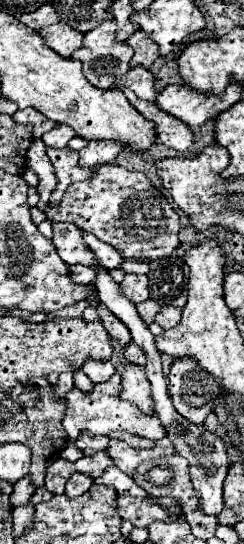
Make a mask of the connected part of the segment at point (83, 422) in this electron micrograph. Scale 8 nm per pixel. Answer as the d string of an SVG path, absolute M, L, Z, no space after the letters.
M114 373L110 381L106 383L96 383L94 391L90 395L82 393L80 389L72 389L68 395L66 395L66 415L62 419L62 425L66 429L66 435L70 441L76 441L82 431L90 431L92 435L108 435L110 431L118 431L118 429L126 429L138 437L146 437L146 439L162 439L166 437L166 429L164 425L160 423L158 415L152 413L152 415L146 415L142 413L134 403L128 403L128 401L122 401L120 399L120 381L122 381L122 373Z

